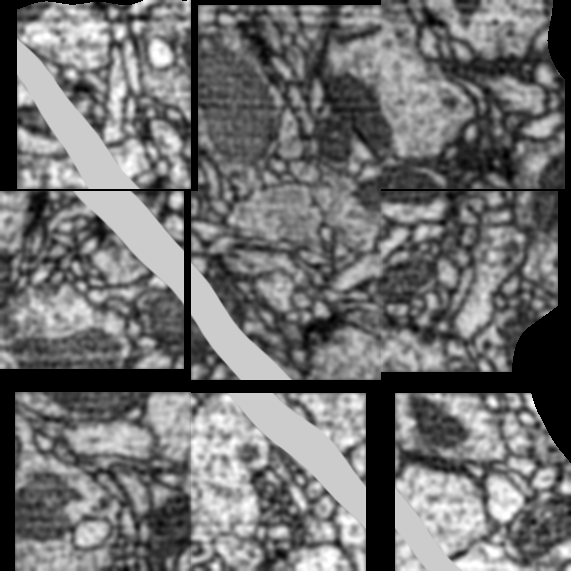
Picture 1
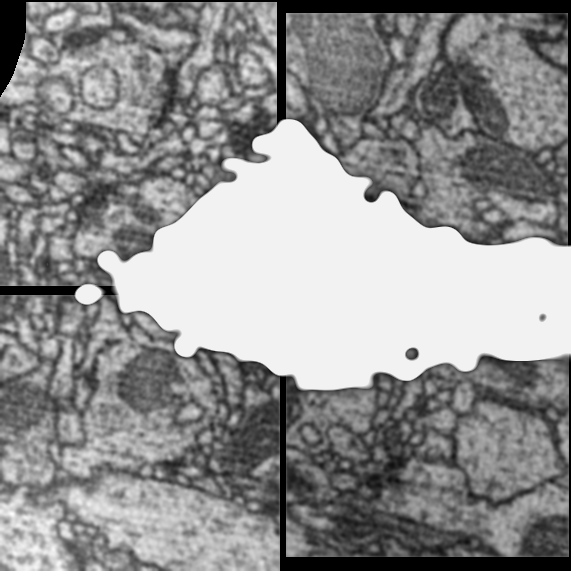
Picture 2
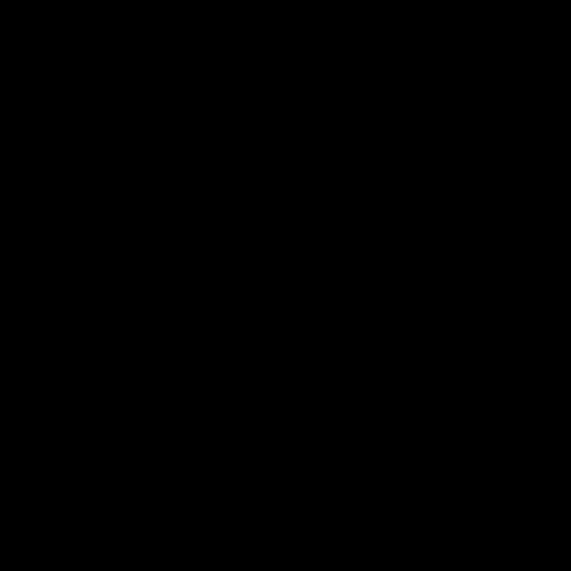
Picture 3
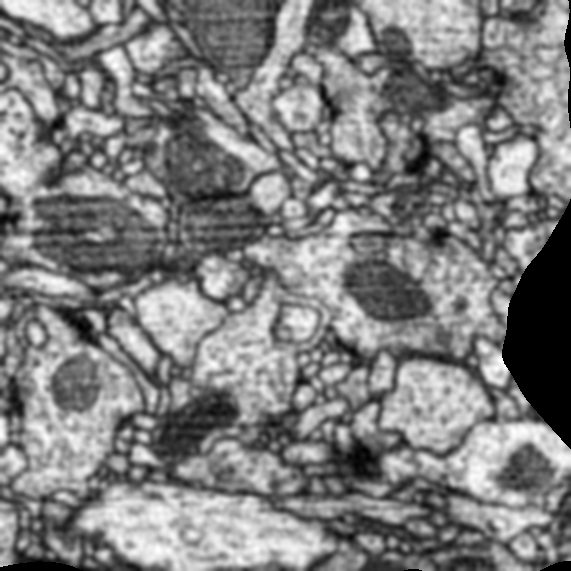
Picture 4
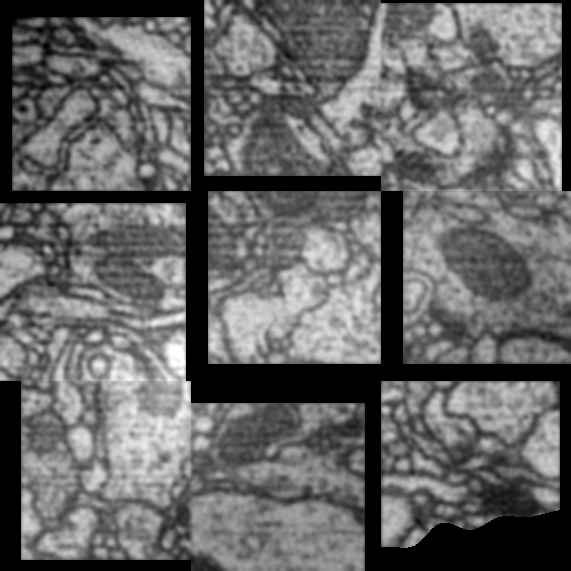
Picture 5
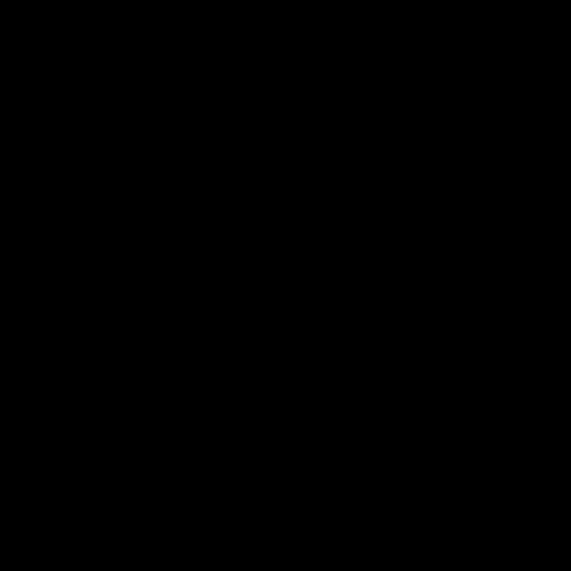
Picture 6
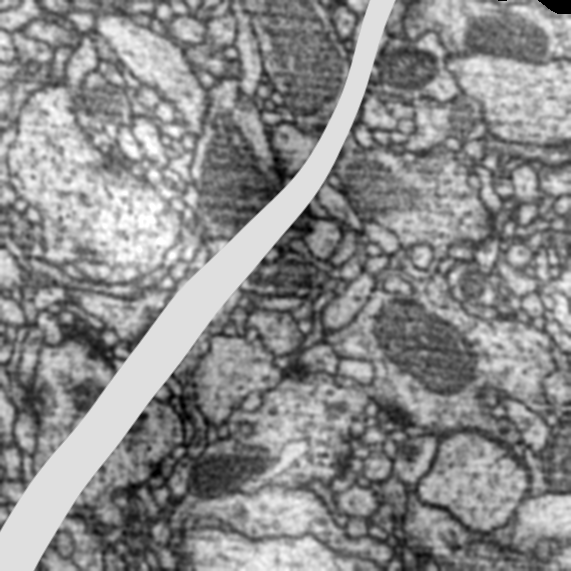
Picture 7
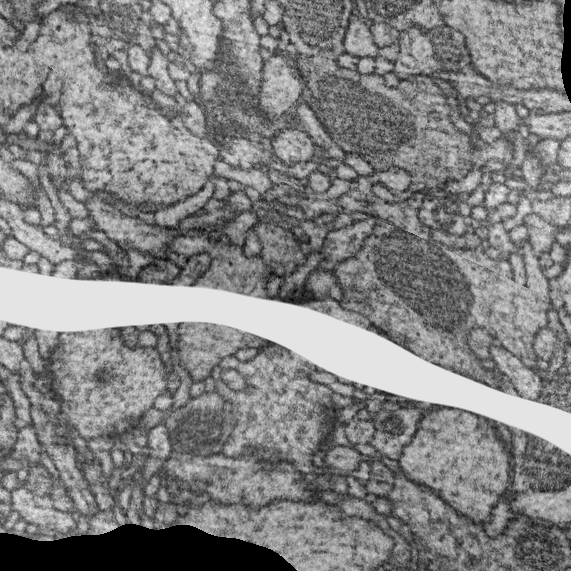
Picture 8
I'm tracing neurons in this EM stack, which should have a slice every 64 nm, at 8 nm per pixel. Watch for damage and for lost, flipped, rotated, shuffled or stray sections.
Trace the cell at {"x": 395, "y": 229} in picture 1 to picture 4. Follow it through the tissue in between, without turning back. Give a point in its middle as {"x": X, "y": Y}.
{"x": 320, "y": 201}

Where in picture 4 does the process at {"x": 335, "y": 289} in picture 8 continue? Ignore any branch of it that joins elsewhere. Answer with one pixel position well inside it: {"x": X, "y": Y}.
{"x": 252, "y": 289}

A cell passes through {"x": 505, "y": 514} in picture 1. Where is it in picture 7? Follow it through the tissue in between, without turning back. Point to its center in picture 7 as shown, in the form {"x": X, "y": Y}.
{"x": 536, "y": 434}

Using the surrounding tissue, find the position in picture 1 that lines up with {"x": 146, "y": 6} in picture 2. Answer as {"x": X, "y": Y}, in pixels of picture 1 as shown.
{"x": 29, "y": 117}

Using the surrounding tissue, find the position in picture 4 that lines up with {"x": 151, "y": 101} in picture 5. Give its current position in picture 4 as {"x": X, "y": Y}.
{"x": 65, "y": 66}

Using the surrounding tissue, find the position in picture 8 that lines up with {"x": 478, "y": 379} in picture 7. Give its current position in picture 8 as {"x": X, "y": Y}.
{"x": 472, "y": 323}

